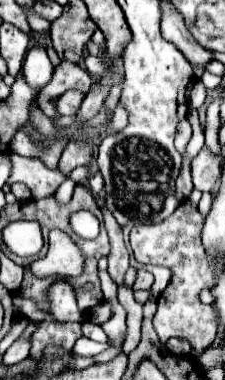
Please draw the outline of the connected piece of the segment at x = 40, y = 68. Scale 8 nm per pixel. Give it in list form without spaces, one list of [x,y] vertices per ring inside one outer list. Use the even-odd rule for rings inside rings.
[[[34,45],[22,65],[24,79],[30,81],[32,87],[44,87],[52,79],[52,71],[54,67],[46,55],[46,49],[42,45]]]

